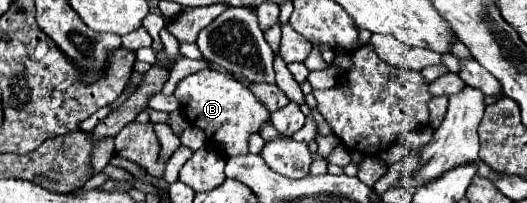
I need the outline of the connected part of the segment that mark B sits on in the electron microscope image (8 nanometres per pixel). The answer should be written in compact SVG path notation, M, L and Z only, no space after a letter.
M205 68L203 74L189 74L177 84L175 96L181 102L181 112L191 126L197 126L205 132L209 144L217 146L217 150L225 156L241 156L247 154L249 136L259 132L261 126L269 120L269 112L263 102L251 94L249 86L237 82L225 72Z

